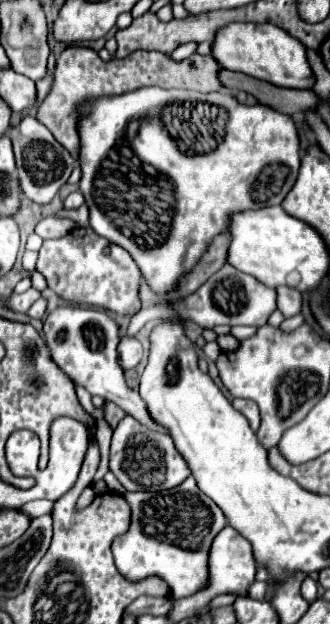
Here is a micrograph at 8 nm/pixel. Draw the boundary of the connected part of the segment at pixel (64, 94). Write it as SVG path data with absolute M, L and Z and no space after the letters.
M66 46L64 52L56 58L56 70L54 70L54 84L50 94L44 98L36 112L36 120L42 122L54 138L74 156L78 156L80 140L78 140L78 112L76 106L82 100L96 98L96 96L118 96L124 92L138 90L142 86L158 86L158 88L184 88L184 90L198 90L198 92L216 92L222 90L222 84L218 80L220 64L208 54L192 54L184 62L174 62L162 52L146 52L138 50L124 60L112 58L110 62L102 62L100 56L92 48L84 46Z

